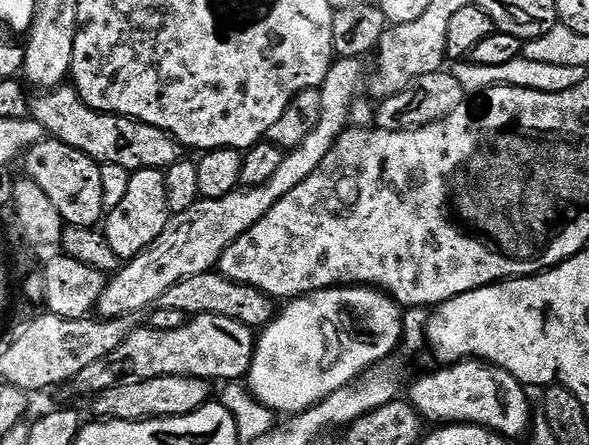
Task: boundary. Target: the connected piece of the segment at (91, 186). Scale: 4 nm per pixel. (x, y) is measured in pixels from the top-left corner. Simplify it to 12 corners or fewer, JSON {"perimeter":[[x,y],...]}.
{"perimeter":[[57,140],[24,155],[25,177],[63,223],[104,218],[101,165]]}

